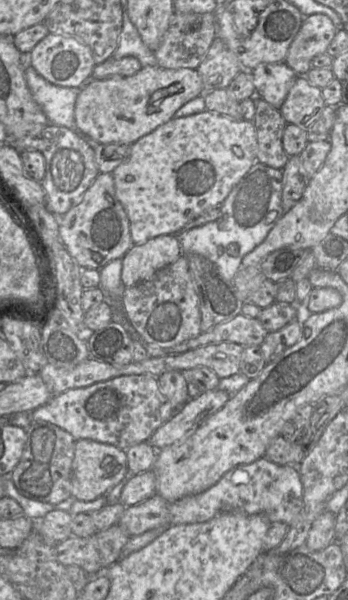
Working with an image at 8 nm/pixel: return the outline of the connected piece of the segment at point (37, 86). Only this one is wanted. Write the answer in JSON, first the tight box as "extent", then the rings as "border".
{"extent":[24,57,100,148],"border":[[[29,57],[24,72],[29,90],[50,124],[68,128],[92,148],[100,144],[84,134],[75,122],[75,102],[82,87],[62,87],[48,82],[31,66]]]}

